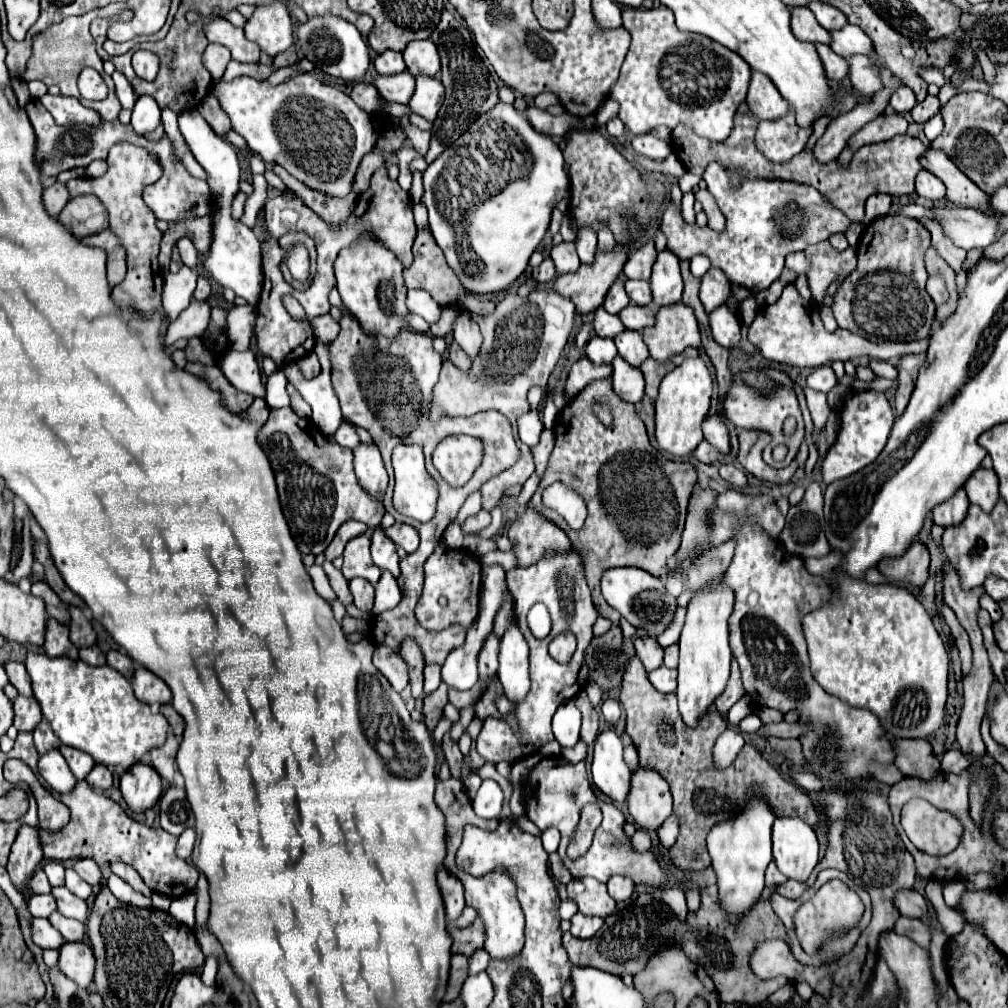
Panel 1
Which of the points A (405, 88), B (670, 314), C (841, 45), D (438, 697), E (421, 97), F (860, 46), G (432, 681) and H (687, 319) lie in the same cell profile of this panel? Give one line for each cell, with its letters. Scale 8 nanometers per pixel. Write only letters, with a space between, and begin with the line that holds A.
A
B H
C F
D
E
G

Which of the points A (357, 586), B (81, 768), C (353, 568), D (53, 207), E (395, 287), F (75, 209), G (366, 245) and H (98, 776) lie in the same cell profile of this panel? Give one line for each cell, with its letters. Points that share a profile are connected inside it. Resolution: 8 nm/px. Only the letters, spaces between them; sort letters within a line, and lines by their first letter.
A
B
C
D
E G
F
H

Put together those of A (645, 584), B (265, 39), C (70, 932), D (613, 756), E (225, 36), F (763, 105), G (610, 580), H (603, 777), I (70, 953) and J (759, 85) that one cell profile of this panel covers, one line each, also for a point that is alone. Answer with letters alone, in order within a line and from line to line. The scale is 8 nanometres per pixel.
A G
B
C
D H
E
F J
I

